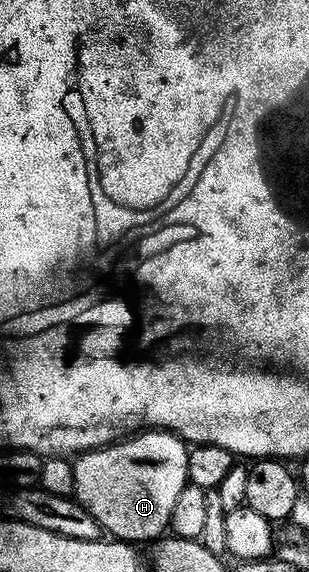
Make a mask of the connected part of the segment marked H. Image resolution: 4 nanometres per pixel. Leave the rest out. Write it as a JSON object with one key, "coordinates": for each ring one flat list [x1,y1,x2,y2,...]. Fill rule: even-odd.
{"coordinates":[[145,430,104,448,81,452,72,460,75,499,80,501,83,508,90,510,90,514,94,514,109,537,129,542,155,541,165,535,170,514,174,514,174,502,178,502,178,494,182,494,189,483,186,470,188,450,189,445,172,432]]}

